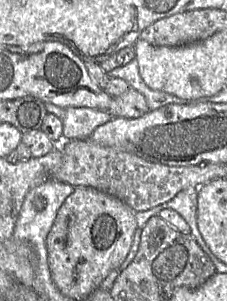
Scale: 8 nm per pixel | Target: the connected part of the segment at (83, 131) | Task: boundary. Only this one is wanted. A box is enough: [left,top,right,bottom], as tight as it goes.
[63,107,113,140]

